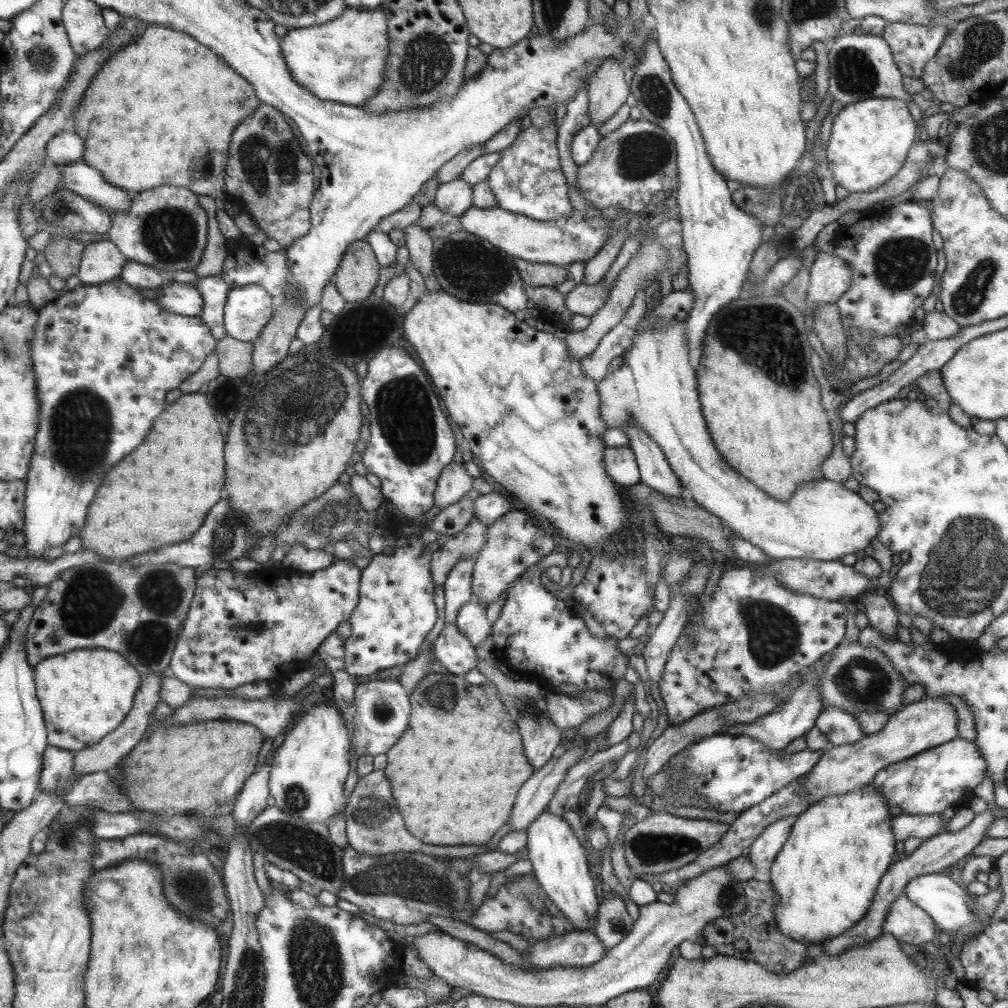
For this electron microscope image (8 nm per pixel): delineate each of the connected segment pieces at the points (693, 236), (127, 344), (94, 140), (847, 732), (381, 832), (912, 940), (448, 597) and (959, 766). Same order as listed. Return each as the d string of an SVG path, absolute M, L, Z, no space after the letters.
M654 33L649 34L640 62L629 84L640 118L664 128L677 146L678 185L675 199L682 226L683 251L687 254L684 262L688 270L687 288L695 298L685 318L685 336L689 349L702 351L705 330L713 316L741 296L741 286L747 280L752 256L760 246L763 224L732 201L732 192L725 186L725 180L716 172L705 151L703 135L688 101L672 82L671 72Z
M123 278L104 283L101 285L80 284L71 291L64 290L63 295L48 304L45 308L39 310L40 318L36 324L36 334L32 340L33 368L36 371L40 401L40 429L36 434L36 450L33 453L32 465L30 466L26 478L28 497L25 500L25 530L27 558L43 559L43 554L56 546L63 547L69 540L79 536L82 533L87 516L89 515L89 506L93 504L97 490L103 484L103 474L109 474L117 462L121 462L131 450L135 450L141 442L143 436L149 432L151 422L159 417L163 412L163 396L165 392L178 388L179 383L189 378L204 361L204 358L215 348L217 340L212 337L203 319L197 317L188 317L185 315L173 314L172 311L161 310L159 302L146 299L139 293L139 290L129 287Z
M155 24L145 26L143 32L129 45L129 48L123 50L116 57L111 57L108 63L102 67L95 81L85 91L74 124L72 124L71 129L75 130L79 137L85 141L87 152L85 152L83 159L93 168L100 170L109 184L123 190L141 192L161 185L185 187L196 195L213 198L215 206L221 208L226 196L224 190L224 168L228 162L228 148L232 142L232 130L259 105L259 99L256 97L252 84L247 83L228 66L224 59L221 59L219 55L209 50L204 44L197 42L192 36L185 34L183 31L175 31L173 28Z
M831 705L824 706L814 727L829 739L833 747L853 745L864 736L860 724L852 714Z
M375 770L359 776L352 793L347 796L348 804L344 810L347 844L353 850L369 856L385 856L394 852L419 852L451 859L463 856L463 846L425 846L413 838L405 828L401 814L395 808L395 802L389 792L389 782L383 778L381 770Z
M901 893L888 908L882 932L893 935L901 942L929 948L929 940L935 934L935 926L924 910Z
M465 555L457 560L457 565L453 567L445 579L444 588L444 625L455 623L455 616L458 610L470 602L473 598L472 588L472 568L474 560Z
M955 737L908 758L908 761L885 767L876 774L872 786L880 791L887 802L898 806L903 814L940 814L947 806L967 806L974 796L976 786L986 777L987 769L984 755L975 743Z

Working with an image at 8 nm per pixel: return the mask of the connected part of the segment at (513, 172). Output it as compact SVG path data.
M549 122L545 126L530 125L518 133L518 136L499 153L498 161L488 172L486 181L489 190L496 199L496 206L515 214L523 214L539 222L552 221L562 216L570 216L571 205L567 198L568 183L560 166L559 149L556 147L557 126Z

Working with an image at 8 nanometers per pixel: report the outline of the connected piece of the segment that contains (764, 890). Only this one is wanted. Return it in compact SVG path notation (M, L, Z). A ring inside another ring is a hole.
M753 878L744 882L744 897L747 905L737 916L719 917L708 922L703 930L697 934L695 942L699 946L711 946L717 955L726 957L741 957L759 963L761 967L775 975L787 975L801 965L803 956L806 954L804 943L795 942L793 939L784 936L777 929L775 921L775 906L779 897L769 880ZM743 938L747 944L746 951L739 951L733 947L733 940Z

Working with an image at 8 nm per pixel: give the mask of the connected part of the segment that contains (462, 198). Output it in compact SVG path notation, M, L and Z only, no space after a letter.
M458 177L439 183L432 205L449 216L458 216L471 206L471 187Z

